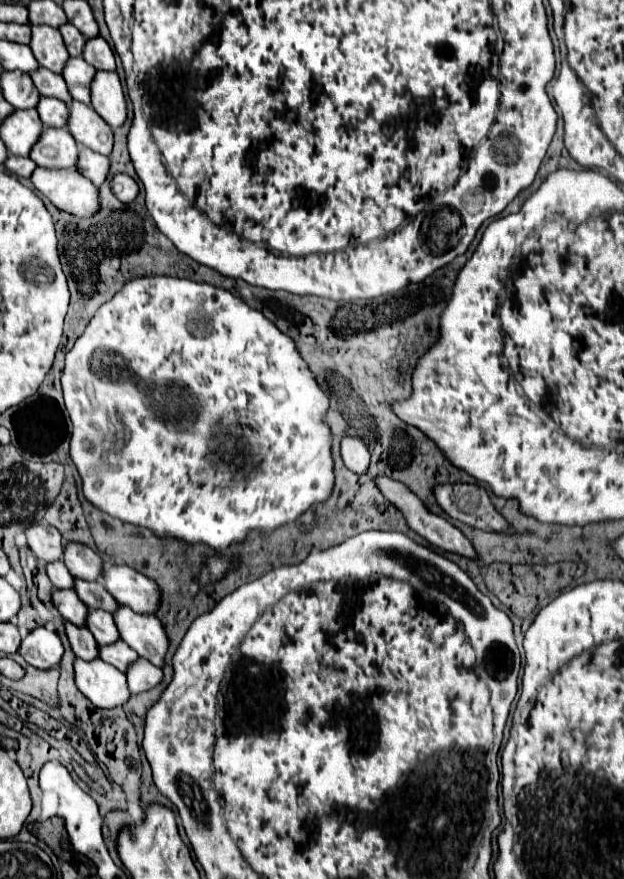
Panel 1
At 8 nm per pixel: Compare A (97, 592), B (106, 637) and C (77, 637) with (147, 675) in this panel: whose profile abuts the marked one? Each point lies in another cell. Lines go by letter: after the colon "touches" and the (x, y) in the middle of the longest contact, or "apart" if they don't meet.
A: apart
B: apart
C: apart

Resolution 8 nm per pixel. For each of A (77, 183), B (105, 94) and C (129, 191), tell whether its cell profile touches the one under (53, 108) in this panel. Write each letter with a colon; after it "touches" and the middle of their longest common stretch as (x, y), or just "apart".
A: apart
B: apart
C: apart

